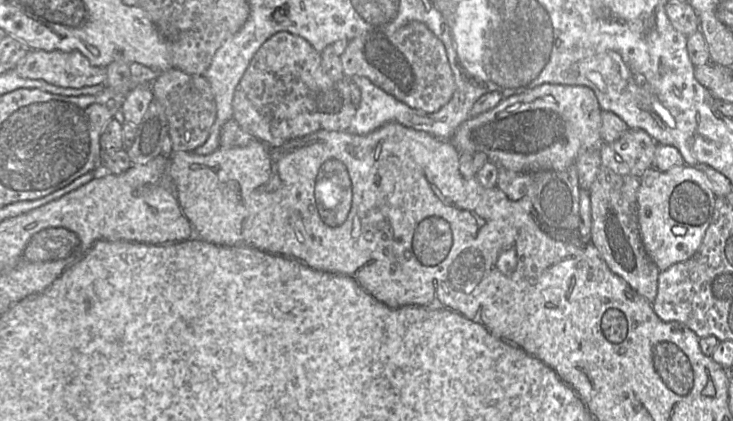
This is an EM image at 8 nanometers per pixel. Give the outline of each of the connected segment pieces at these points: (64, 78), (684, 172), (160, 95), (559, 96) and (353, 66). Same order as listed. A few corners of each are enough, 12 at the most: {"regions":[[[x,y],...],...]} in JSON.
{"regions":[[[29,50],[13,70],[64,88],[106,84],[77,50]],[[700,167],[648,169],[637,195],[660,272],[690,259],[717,196]],[[171,67],[150,85],[173,151],[207,140],[217,114],[207,79]],[[584,86],[503,98],[450,138],[520,173],[564,171],[598,149]],[[418,21],[364,32],[340,59],[410,108],[454,93],[444,46]]]}

